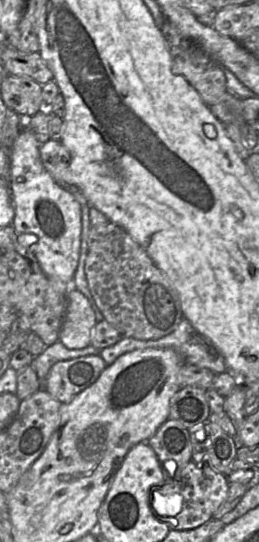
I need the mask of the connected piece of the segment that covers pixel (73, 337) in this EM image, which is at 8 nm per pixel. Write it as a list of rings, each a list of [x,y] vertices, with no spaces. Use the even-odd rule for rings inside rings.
[[[71,288],[58,341],[68,349],[88,347],[96,323],[95,312],[88,299],[77,289]]]

